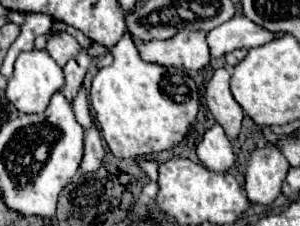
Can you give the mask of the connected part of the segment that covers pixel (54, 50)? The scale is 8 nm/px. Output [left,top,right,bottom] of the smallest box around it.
[46,32,80,66]

